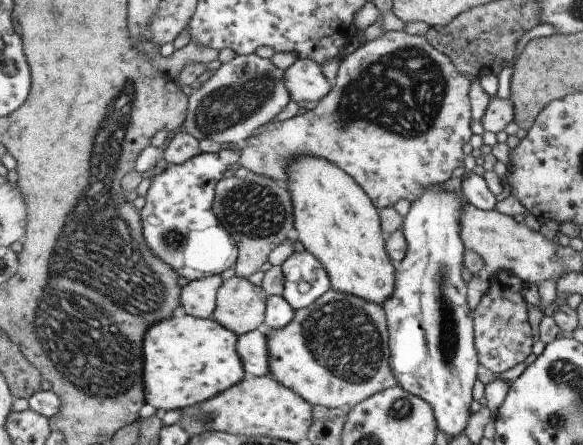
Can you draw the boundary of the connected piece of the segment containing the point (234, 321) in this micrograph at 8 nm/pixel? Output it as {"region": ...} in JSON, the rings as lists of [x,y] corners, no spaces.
{"region":[[[235,275],[220,286],[213,319],[238,336],[261,329],[267,318],[268,296],[262,285]]]}

